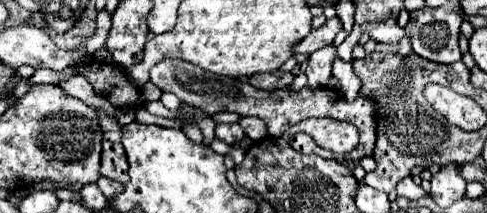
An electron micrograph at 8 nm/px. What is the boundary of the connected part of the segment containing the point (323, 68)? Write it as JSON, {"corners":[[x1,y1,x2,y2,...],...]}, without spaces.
{"corners":[[327,45,327,47,309,55,307,69,305,69,305,75,309,79,309,83,307,83,309,89,327,87,327,81,331,77,331,65,333,65,335,57,337,57,337,53,335,53,333,45]]}

